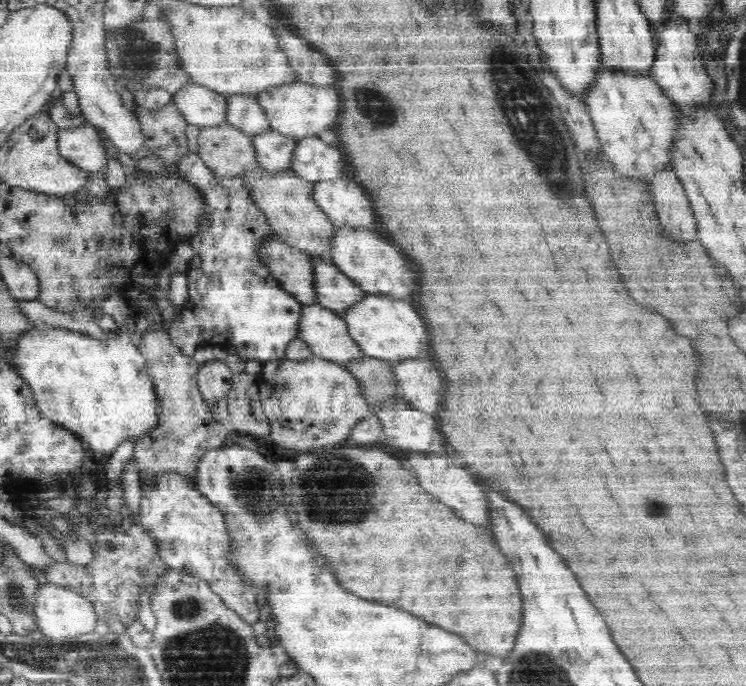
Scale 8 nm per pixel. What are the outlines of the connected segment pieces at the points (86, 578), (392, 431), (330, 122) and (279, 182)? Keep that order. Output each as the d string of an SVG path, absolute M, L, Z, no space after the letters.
M123 512L122 516L125 519L123 520L121 527L115 528L114 530L110 531L110 529L105 528L104 524L104 528L102 528L102 530L100 530L100 532L97 534L97 548L95 552L95 561L91 565L78 566L70 562L68 563L56 562L50 568L46 569L45 572L42 572L42 574L44 575L45 582L53 582L54 584L59 584L60 586L67 586L68 588L73 588L74 590L77 590L78 592L82 593L86 597L86 599L94 602L94 605L96 605L96 613L98 613L98 615L102 620L106 621L105 618L102 618L105 614L116 614L120 618L121 622L128 626L128 624L138 619L137 611L139 606L137 605L137 594L139 592L139 588L141 586L145 586L147 587L149 592L149 585L152 584L152 582L154 582L156 578L160 578L160 576L162 576L162 574L166 572L168 567L164 565L164 563L162 563L162 561L160 561L158 557L156 557L156 551L154 551L154 541L150 541L150 537L148 537L148 535L146 535L146 533L142 531L142 527L140 527L140 523L138 523L137 520L138 517L137 516L130 517L130 514L128 514L128 512Z
M398 399L384 405L377 413L384 428L387 446L412 453L430 454L438 431L438 419Z
M294 83L273 88L257 96L266 111L272 130L296 140L319 138L322 132L336 130L340 118L340 92L334 88L316 88L306 83Z
M259 166L246 172L244 177L252 185L254 201L258 201L258 206L265 212L266 218L280 239L291 247L307 252L313 259L332 262L331 250L338 227L317 205L314 182L302 178L293 171L268 175Z

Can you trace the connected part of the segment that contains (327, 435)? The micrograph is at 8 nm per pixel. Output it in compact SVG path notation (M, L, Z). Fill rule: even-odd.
M315 356L305 361L263 361L257 376L263 411L271 426L269 436L280 446L306 452L349 440L354 426L370 414L359 380L347 367L331 360Z

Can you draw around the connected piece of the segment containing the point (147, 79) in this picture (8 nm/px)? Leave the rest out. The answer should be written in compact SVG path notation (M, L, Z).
M167 19L141 20L118 29L114 39L107 42L109 69L115 76L120 90L134 91L144 86L160 86L173 97L181 88L192 83L185 71L177 49L173 28Z

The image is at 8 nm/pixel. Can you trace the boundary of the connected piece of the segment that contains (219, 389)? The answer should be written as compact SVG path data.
M224 359L210 360L201 365L197 381L206 403L216 406L226 396L232 386L233 374Z

